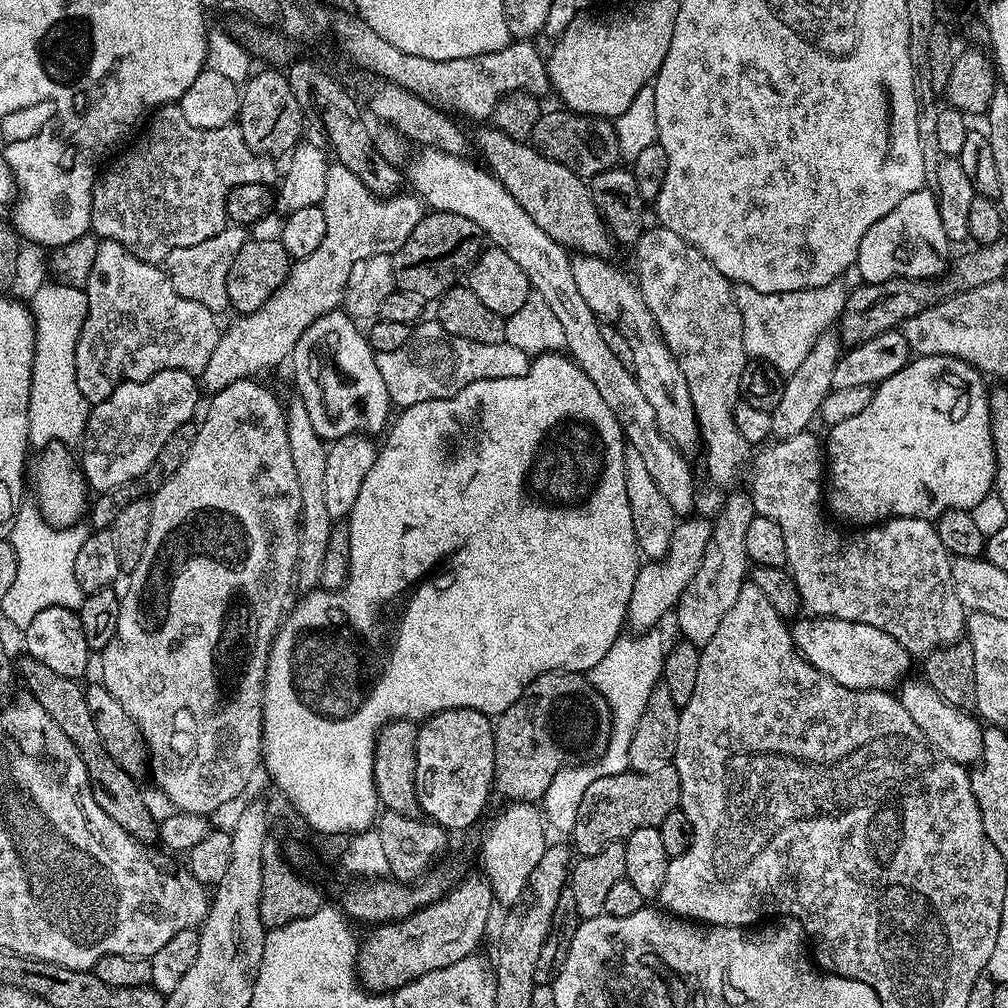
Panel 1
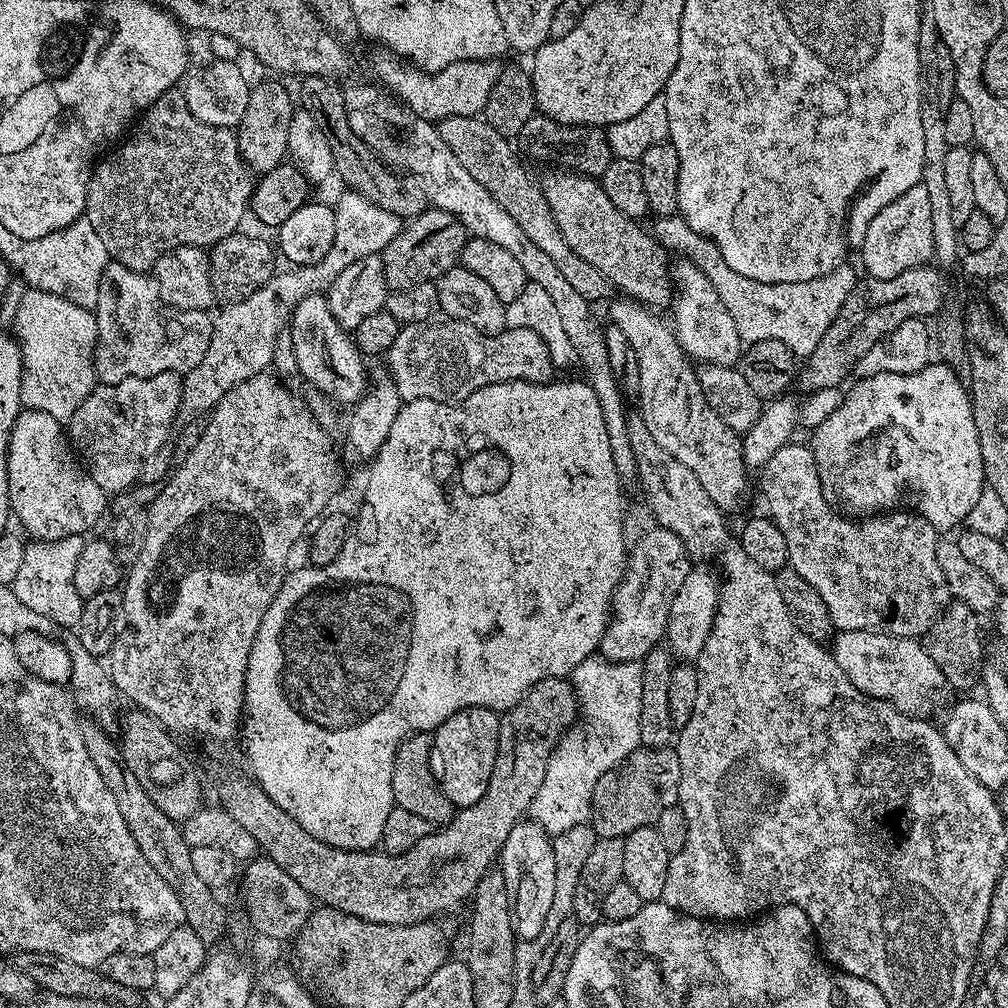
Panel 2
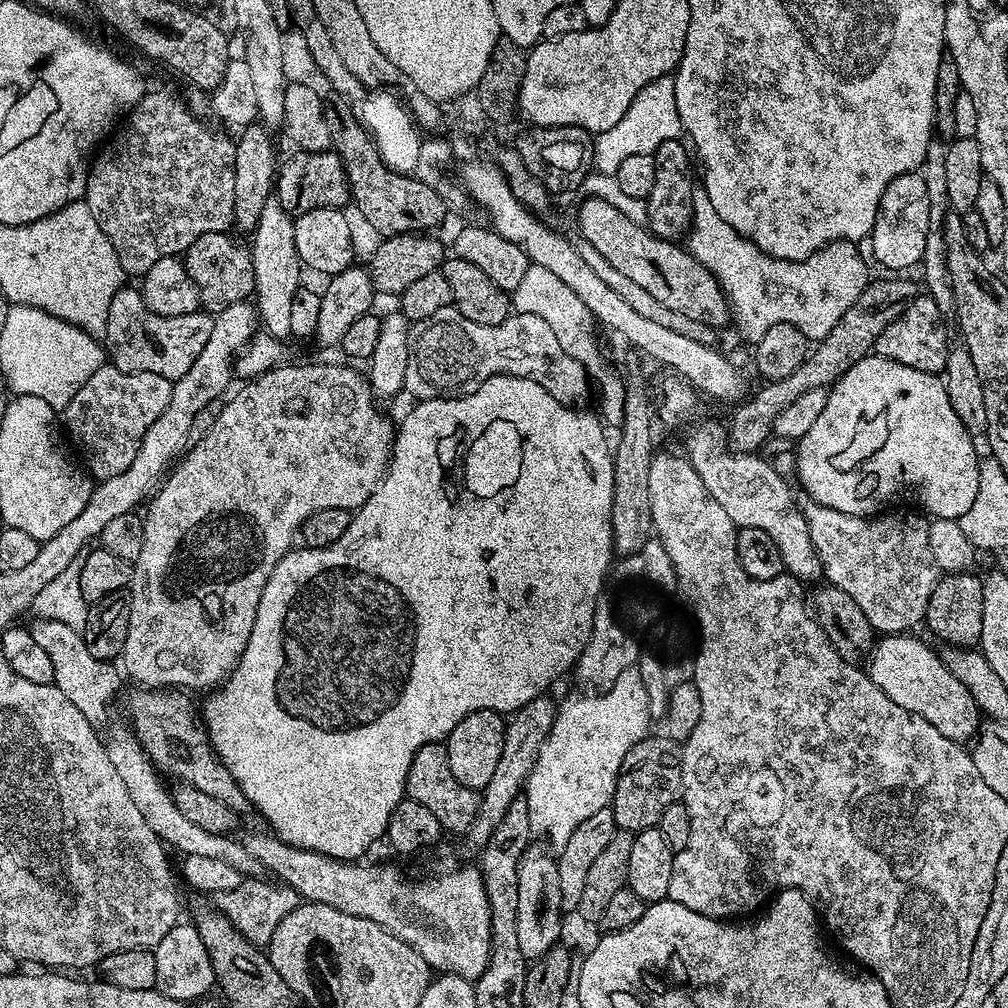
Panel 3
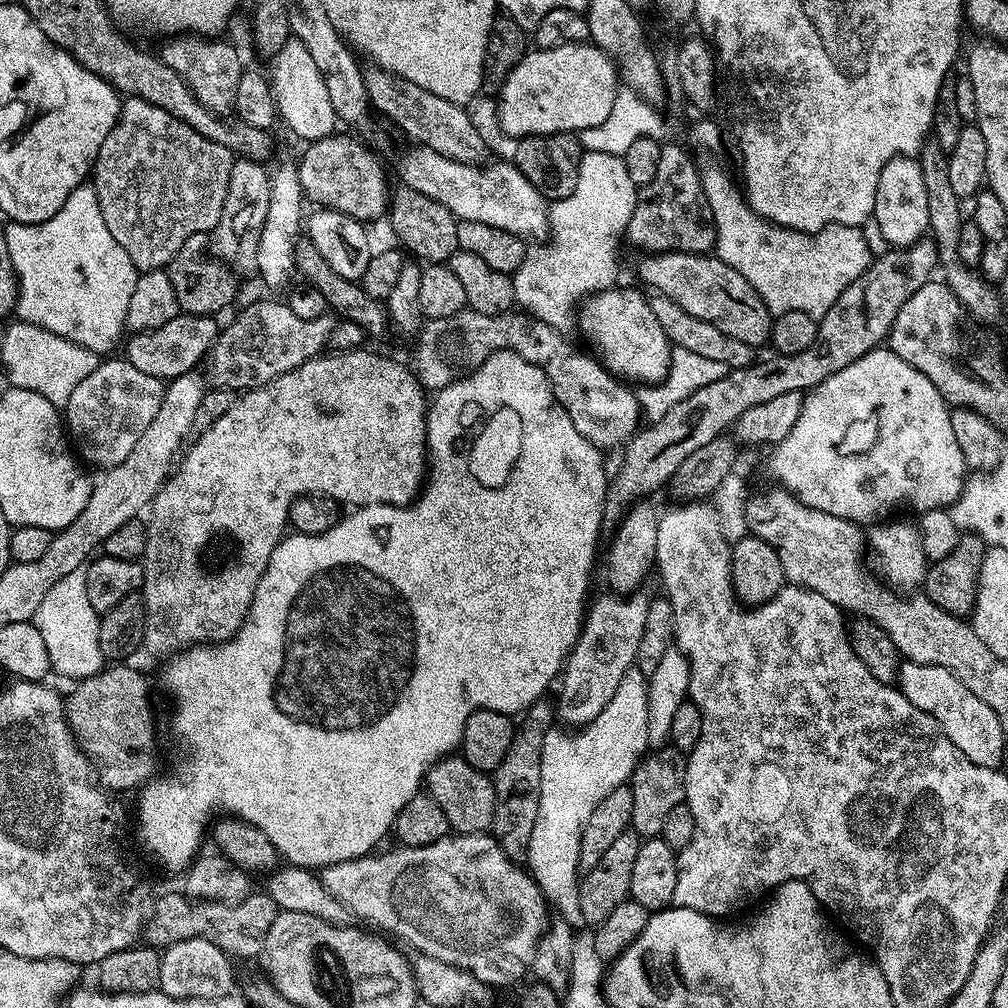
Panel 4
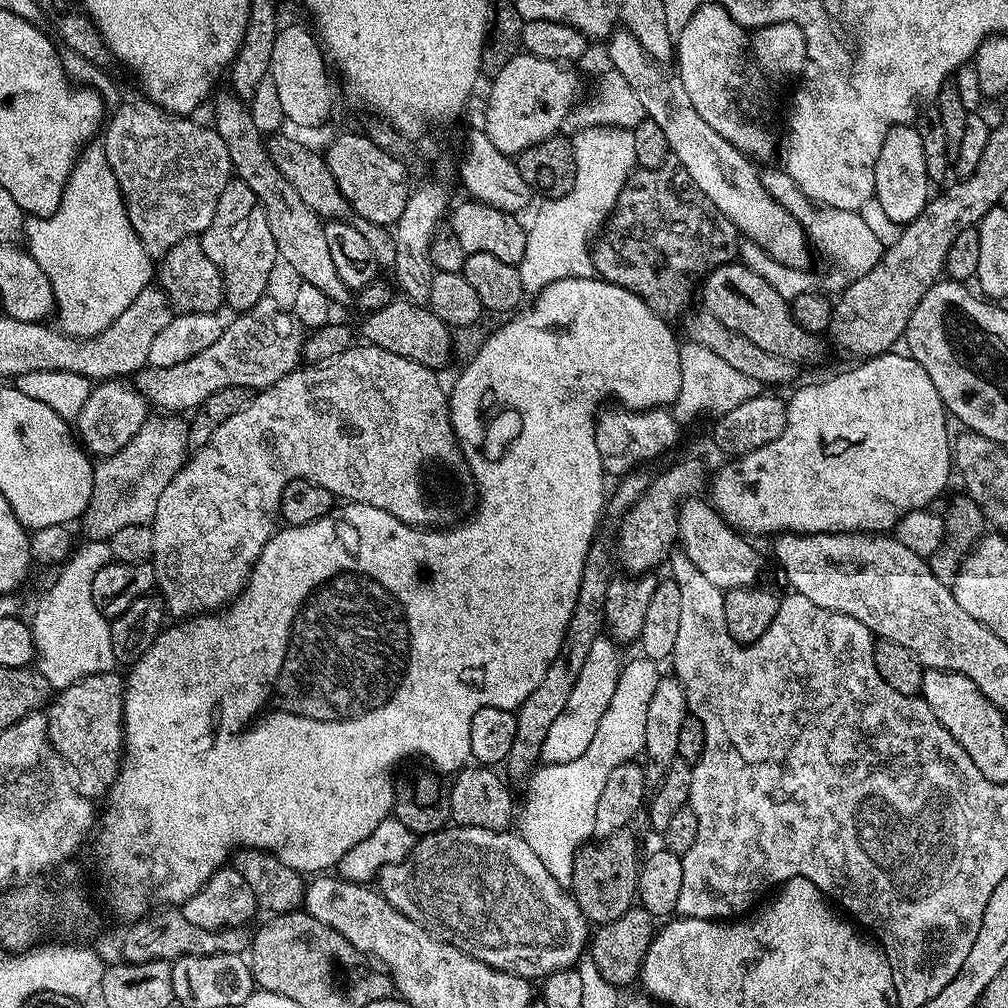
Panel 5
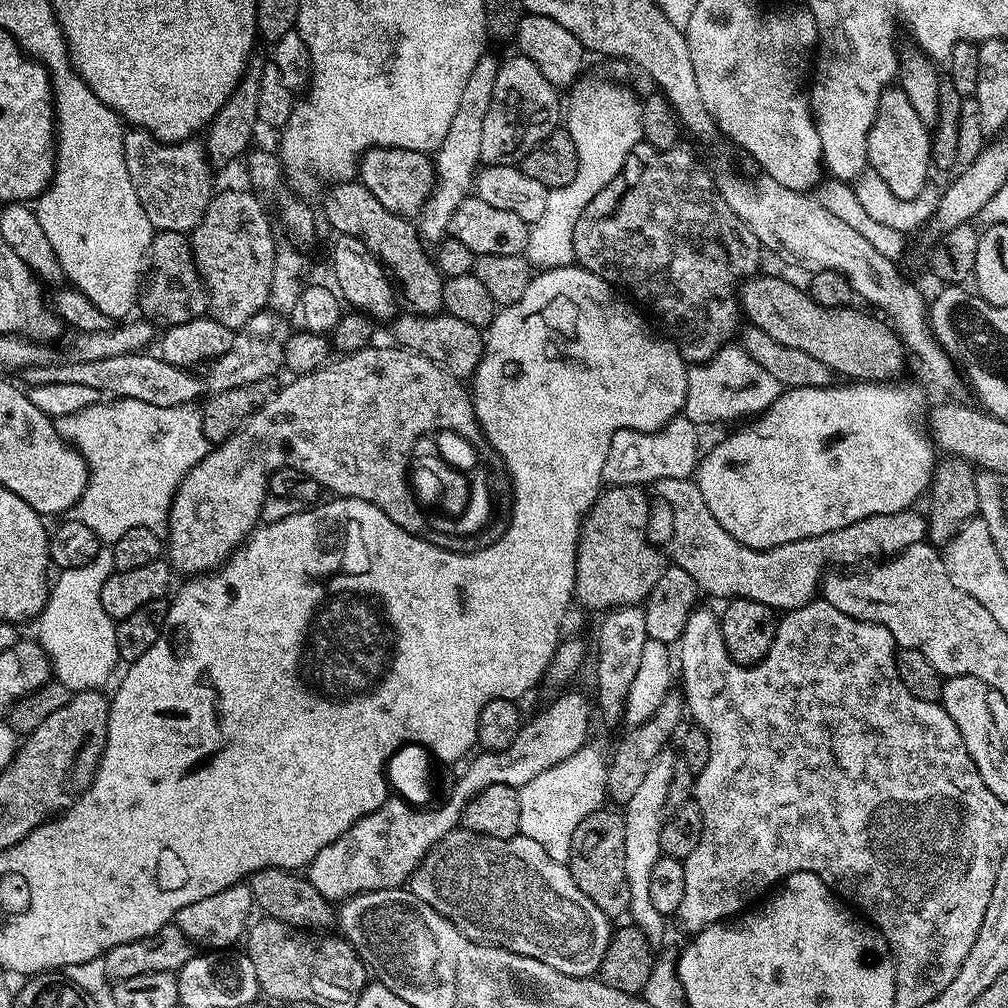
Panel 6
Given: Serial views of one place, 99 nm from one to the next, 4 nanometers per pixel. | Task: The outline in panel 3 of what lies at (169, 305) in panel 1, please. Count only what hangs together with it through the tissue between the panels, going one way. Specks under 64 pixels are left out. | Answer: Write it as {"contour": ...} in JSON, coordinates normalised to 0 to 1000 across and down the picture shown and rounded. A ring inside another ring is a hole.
{"contour":[[[122,284],[109,300],[108,315],[104,321],[102,340],[109,354],[110,364],[122,369],[161,371],[174,378],[192,363],[192,355],[200,351],[208,335],[211,314],[199,308],[176,313],[158,313],[145,304],[142,293],[129,284]]]}

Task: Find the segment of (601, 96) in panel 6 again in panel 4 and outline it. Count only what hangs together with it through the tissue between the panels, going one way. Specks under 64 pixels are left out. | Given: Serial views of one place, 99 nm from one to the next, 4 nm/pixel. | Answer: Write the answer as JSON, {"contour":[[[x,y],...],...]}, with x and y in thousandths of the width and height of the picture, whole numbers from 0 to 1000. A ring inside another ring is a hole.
{"contour":[[[580,150],[573,165],[573,185],[569,192],[557,198],[547,199],[544,207],[546,239],[539,244],[523,247],[518,264],[507,271],[510,280],[512,302],[523,313],[542,319],[547,325],[561,331],[569,325],[569,311],[573,303],[588,292],[610,287],[611,282],[611,244],[623,229],[623,221],[629,212],[633,185],[625,181],[625,173],[619,164],[619,156],[605,152]]]}

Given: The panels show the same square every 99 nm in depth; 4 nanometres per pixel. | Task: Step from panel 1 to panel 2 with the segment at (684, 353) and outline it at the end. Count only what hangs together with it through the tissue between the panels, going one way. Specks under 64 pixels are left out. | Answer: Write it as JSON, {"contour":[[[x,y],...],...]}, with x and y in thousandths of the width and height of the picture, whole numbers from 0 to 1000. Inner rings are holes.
{"contour":[[[678,256],[672,257],[665,269],[669,287],[667,326],[678,348],[688,358],[696,361],[729,362],[735,354],[738,342],[732,335],[728,315],[717,303],[716,296],[712,295],[707,281],[696,268]]]}

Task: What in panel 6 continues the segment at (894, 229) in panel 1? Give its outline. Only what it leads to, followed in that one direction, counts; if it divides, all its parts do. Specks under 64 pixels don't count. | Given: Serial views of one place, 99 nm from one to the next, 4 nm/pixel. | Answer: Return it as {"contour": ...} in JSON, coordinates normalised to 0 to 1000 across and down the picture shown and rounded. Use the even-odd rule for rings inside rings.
{"contour":[[[892,85],[878,87],[871,101],[871,109],[861,134],[861,167],[875,177],[893,197],[903,198],[918,189],[923,172],[923,128],[911,117],[903,97]]]}

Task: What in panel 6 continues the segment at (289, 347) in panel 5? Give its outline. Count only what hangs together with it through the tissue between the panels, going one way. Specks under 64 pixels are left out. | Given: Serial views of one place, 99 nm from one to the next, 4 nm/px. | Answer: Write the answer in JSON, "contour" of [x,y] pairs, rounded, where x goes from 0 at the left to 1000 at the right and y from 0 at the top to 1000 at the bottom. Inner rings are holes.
{"contour":[[[269,308],[252,312],[252,315],[248,315],[248,319],[240,322],[231,332],[228,347],[224,347],[224,351],[205,362],[206,370],[202,377],[197,373],[197,368],[178,365],[165,359],[157,351],[147,353],[146,348],[141,348],[119,351],[117,355],[99,355],[97,359],[64,355],[61,361],[34,361],[27,366],[27,380],[48,383],[66,379],[77,383],[93,383],[93,387],[108,394],[137,395],[137,399],[150,399],[153,403],[188,401],[197,398],[205,389],[229,387],[257,377],[269,378],[273,369],[282,365],[282,348],[288,332],[288,324],[282,317],[285,316],[279,311]]]}

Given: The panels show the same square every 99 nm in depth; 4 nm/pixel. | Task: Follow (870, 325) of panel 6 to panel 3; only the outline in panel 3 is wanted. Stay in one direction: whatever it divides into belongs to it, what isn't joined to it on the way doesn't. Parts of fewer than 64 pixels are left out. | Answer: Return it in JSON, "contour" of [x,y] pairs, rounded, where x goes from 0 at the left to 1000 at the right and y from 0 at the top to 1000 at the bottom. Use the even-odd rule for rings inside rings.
{"contour":[[[590,196],[580,197],[580,202],[576,204],[575,211],[571,218],[575,221],[574,233],[609,268],[614,268],[620,276],[625,276],[642,288],[652,300],[657,300],[664,308],[673,308],[673,312],[681,312],[681,315],[688,315],[688,319],[703,321],[705,325],[717,326],[718,320],[723,320],[724,307],[722,305],[722,295],[718,293],[716,284],[692,260],[682,245],[666,238],[658,238],[656,234],[651,234],[638,222],[625,220],[617,208],[605,204],[605,200]]]}

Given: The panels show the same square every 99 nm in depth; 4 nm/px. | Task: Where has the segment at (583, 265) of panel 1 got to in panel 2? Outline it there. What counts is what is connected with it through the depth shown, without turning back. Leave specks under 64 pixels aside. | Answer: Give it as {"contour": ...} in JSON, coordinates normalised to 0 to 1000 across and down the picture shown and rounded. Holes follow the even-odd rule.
{"contour":[[[623,296],[613,298],[604,303],[604,316],[617,327],[633,355],[633,412],[641,419],[641,427],[649,431],[653,442],[657,442],[661,450],[669,450],[669,454],[696,478],[696,486],[704,490],[714,505],[723,506],[737,494],[744,472],[744,466],[738,461],[735,430],[720,423],[720,419],[708,411],[704,399],[700,399],[691,366],[676,345],[664,320],[653,315],[642,303]]]}

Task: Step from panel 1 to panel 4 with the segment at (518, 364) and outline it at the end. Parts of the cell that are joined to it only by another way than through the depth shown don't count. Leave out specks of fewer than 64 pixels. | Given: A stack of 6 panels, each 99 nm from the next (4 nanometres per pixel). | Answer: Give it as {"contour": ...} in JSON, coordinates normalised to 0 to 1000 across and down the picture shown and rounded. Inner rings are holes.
{"contour":[[[461,308],[446,315],[425,317],[417,325],[411,337],[411,368],[418,385],[436,387],[471,369],[474,363],[478,363],[478,359],[482,359],[482,355],[486,355],[486,351],[501,347],[513,349],[527,361],[536,362],[544,376],[548,394],[560,404],[565,419],[569,419],[569,427],[573,427],[577,435],[596,446],[607,444],[610,440],[618,441],[636,424],[634,394],[608,373],[590,352],[582,353],[566,345],[560,337],[563,337],[561,330],[552,328],[542,319],[516,308],[500,310],[496,313]]]}

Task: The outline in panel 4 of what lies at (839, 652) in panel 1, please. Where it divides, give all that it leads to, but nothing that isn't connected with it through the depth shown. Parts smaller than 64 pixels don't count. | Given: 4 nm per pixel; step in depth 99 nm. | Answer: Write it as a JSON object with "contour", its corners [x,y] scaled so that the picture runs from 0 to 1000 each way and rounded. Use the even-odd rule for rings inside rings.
{"contour":[[[897,657],[891,664],[891,682],[897,691],[911,700],[911,704],[923,708],[923,712],[931,716],[938,732],[942,732],[942,736],[946,736],[946,740],[950,740],[950,744],[962,752],[962,756],[979,762],[991,759],[991,754],[996,750],[998,731],[994,728],[990,708],[986,708],[986,704],[982,704],[982,700],[978,700],[970,688],[958,685],[958,681],[950,677],[942,665],[926,659]]]}

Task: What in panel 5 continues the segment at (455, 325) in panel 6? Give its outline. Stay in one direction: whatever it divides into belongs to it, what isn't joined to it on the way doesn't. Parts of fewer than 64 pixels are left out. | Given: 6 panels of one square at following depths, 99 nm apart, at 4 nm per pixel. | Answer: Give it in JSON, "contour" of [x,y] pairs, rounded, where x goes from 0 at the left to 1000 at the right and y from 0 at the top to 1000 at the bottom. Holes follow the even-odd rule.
{"contour":[[[391,296],[383,304],[379,304],[379,308],[371,308],[364,311],[360,317],[360,336],[379,347],[387,347],[387,351],[399,351],[399,355],[407,355],[411,359],[415,359],[417,362],[422,362],[430,367],[438,367],[437,365],[440,364],[448,353],[449,330],[444,322],[438,319],[438,315],[435,315],[423,304],[416,305],[402,296]]]}

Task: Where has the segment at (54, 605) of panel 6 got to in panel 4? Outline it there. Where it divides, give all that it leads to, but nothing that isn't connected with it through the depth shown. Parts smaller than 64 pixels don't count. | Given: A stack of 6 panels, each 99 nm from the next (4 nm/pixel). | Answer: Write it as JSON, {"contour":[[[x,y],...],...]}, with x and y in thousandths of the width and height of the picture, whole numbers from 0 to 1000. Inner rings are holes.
{"contour":[[[83,563],[65,569],[62,577],[54,577],[46,593],[42,593],[42,601],[38,601],[34,618],[46,636],[55,670],[68,671],[71,677],[78,677],[104,662],[105,652],[99,643],[99,611],[85,593]]]}

